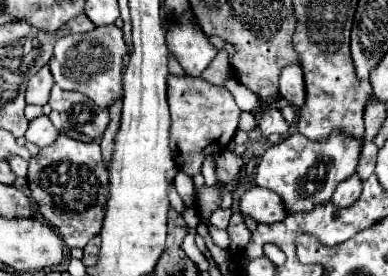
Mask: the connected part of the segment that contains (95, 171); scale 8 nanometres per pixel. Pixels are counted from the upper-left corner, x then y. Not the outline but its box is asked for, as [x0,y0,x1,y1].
[27,133,109,249]

